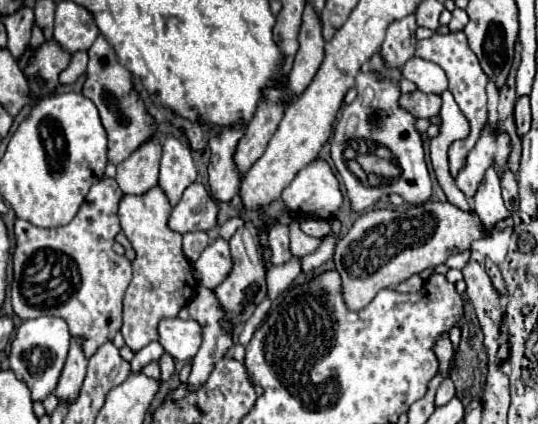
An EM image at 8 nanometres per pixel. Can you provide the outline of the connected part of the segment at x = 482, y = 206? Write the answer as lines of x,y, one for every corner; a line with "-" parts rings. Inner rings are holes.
495,167
487,169
487,173
479,185
479,191
475,195
473,213
479,217
479,221
487,233
493,231
499,221
511,217
511,213
505,209
503,199
501,199
499,175
497,175

